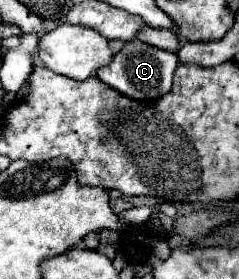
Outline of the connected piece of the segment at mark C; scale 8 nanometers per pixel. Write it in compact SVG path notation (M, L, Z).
M130 40L124 44L124 48L112 58L112 62L108 62L108 66L102 66L96 76L112 86L114 90L118 90L120 94L126 94L134 100L156 100L162 94L166 94L172 86L172 74L176 70L178 64L178 56L168 52L168 50L160 50L156 46L148 46L140 40Z

